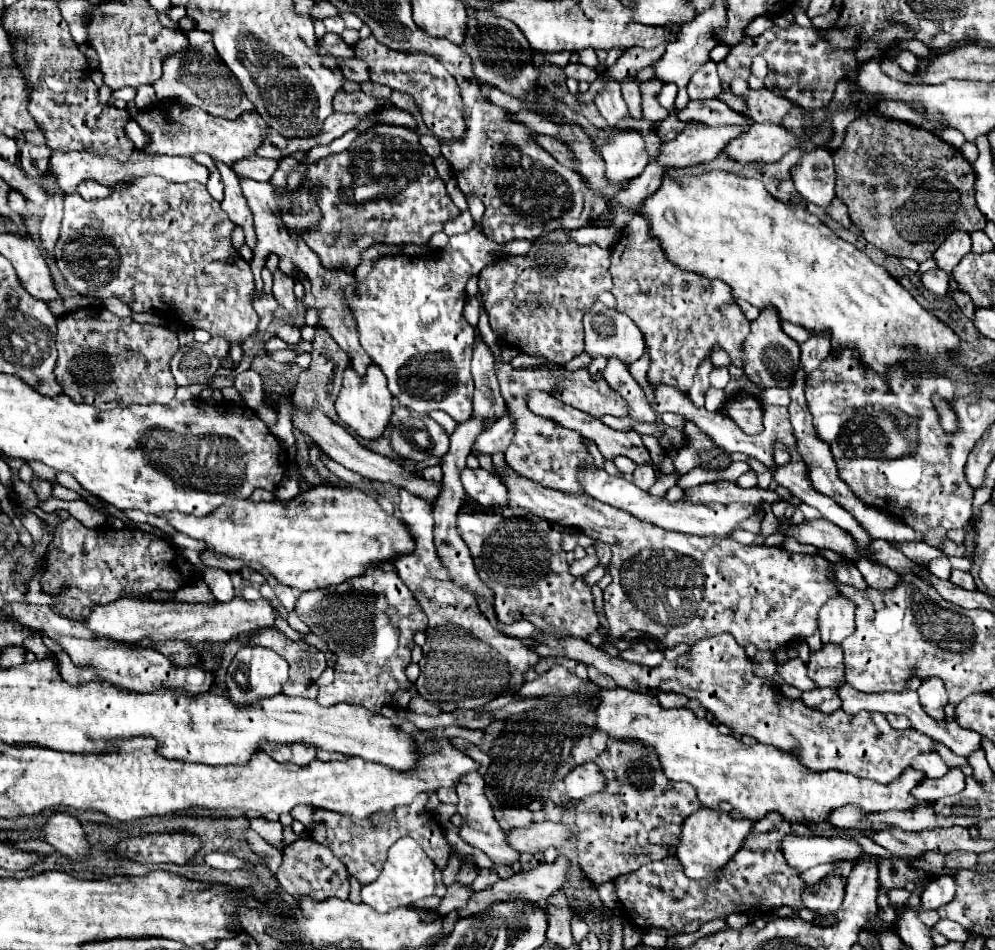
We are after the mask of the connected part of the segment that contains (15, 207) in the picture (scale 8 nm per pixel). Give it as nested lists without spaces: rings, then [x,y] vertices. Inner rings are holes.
[[[9,189],[9,209],[11,209],[13,213],[17,213],[19,217],[23,217],[23,219],[29,217],[29,211],[27,211],[27,199],[21,195],[21,191]]]

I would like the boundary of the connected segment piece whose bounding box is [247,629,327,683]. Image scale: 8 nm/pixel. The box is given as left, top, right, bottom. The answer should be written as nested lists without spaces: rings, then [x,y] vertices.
[[[277,629],[253,631],[253,639],[247,645],[261,645],[279,653],[289,663],[289,675],[293,683],[315,683],[327,667],[323,651],[307,643],[295,643]]]

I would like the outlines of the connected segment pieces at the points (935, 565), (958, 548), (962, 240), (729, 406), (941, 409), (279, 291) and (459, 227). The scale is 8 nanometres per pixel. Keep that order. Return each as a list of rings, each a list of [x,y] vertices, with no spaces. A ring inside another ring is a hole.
[[[935,559],[935,561],[931,561],[927,567],[929,567],[931,573],[940,579],[949,579],[949,575],[951,575],[952,571],[949,559]]]
[[[943,539],[941,553],[943,553],[945,557],[951,557],[951,555],[963,555],[963,553],[965,553],[965,545],[963,545],[963,543],[957,545],[957,543],[953,543],[951,539]]]
[[[955,231],[953,235],[949,235],[949,239],[945,239],[945,243],[935,251],[935,261],[937,267],[951,273],[953,267],[971,251],[971,239],[969,233],[965,231]]]
[[[739,391],[733,397],[727,397],[723,411],[741,427],[741,431],[751,435],[763,431],[763,407],[757,397]]]
[[[933,399],[933,403],[937,407],[937,415],[941,417],[943,431],[949,431],[949,435],[957,431],[957,415],[953,415],[953,409],[943,399]]]
[[[283,271],[273,273],[273,295],[279,305],[283,305],[287,311],[295,313],[295,295],[293,295],[293,279],[285,275]]]
[[[463,211],[457,219],[445,223],[445,233],[451,237],[451,235],[455,235],[455,233],[465,233],[465,231],[469,231],[469,227],[473,227],[473,217],[471,217],[469,211]]]

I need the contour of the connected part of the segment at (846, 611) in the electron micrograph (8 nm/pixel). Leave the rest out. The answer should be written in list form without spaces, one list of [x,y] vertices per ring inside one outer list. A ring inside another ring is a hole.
[[[843,595],[829,599],[819,611],[819,633],[823,641],[841,643],[855,631],[855,607]]]

